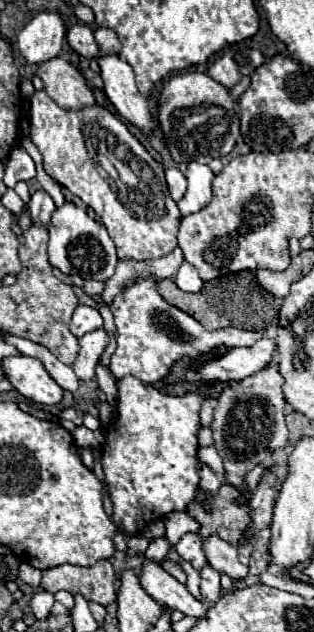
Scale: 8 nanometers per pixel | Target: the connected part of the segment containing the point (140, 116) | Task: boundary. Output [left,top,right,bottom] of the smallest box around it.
[98,55,154,137]

